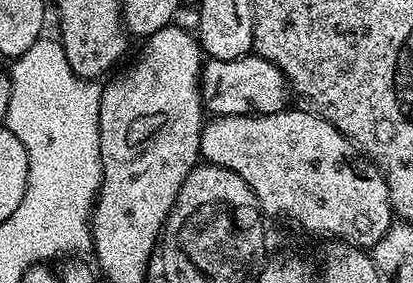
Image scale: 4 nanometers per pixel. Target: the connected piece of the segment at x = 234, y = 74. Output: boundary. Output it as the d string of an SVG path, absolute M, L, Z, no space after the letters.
M247 55L240 59L207 60L202 67L200 88L205 112L220 117L278 113L288 105L288 86L282 70L257 55Z

